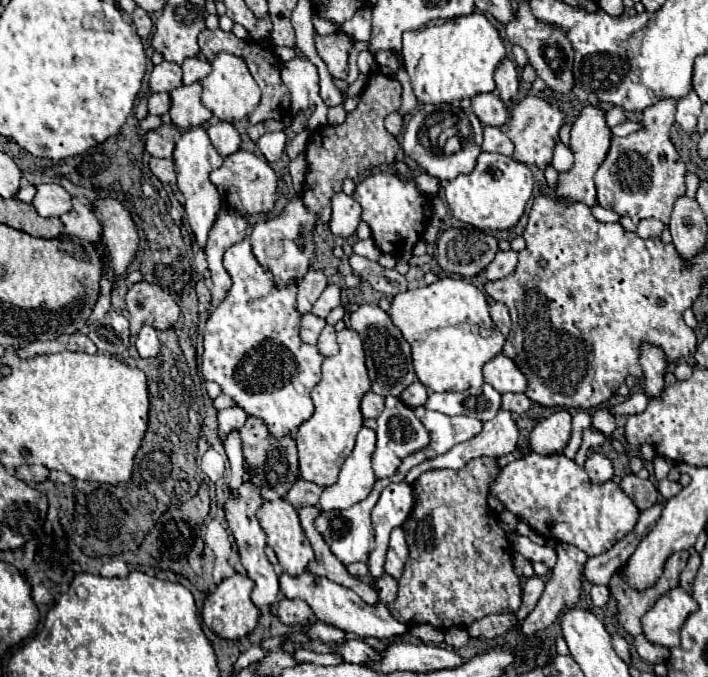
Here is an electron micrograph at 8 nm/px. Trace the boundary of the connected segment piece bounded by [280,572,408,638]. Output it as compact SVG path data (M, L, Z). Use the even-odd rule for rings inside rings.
M282 572L280 576L280 590L288 599L304 600L314 616L326 624L334 624L336 628L342 628L344 632L352 632L358 634L362 638L366 636L374 636L374 638L390 638L390 636L400 636L404 632L408 632L408 626L404 622L398 622L392 612L388 610L386 604L378 604L378 606L370 606L366 604L354 590L344 588L340 584L334 584L332 580L324 578L324 576L316 576L312 572L304 572L300 576L290 576L286 572Z

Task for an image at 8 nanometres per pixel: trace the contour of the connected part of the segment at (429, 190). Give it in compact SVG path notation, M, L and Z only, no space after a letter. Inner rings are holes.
M420 172L418 176L416 176L416 182L418 182L418 188L424 192L424 194L428 194L428 196L436 196L438 194L438 190L440 190L440 180L434 180L434 176L430 176L430 174L426 174L426 172Z

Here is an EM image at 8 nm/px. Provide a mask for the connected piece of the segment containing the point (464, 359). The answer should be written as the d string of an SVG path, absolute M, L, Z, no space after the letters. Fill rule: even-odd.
M440 278L438 282L394 296L390 318L412 346L418 380L432 392L464 392L484 384L482 366L502 352L506 338L490 318L482 290L466 280Z

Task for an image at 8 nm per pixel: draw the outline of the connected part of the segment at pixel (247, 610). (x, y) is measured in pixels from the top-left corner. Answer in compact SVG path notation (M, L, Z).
M234 574L230 578L224 578L216 586L216 590L212 594L208 594L208 598L204 602L204 608L202 608L202 620L204 620L204 624L214 634L218 634L220 638L226 638L226 640L238 640L238 638L250 634L256 628L258 616L260 616L260 610L250 600L252 588L254 588L254 582L248 576Z

